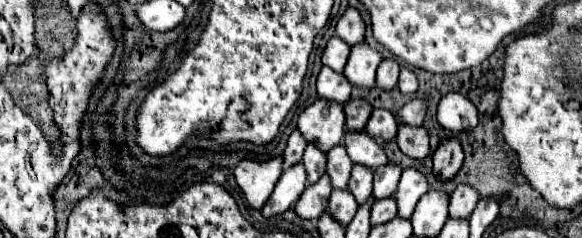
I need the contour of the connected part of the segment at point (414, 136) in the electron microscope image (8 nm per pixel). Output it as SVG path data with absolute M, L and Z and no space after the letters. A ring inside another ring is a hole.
M401 125L395 137L399 149L413 157L413 159L423 159L429 155L429 135L425 127L413 127L413 125Z

